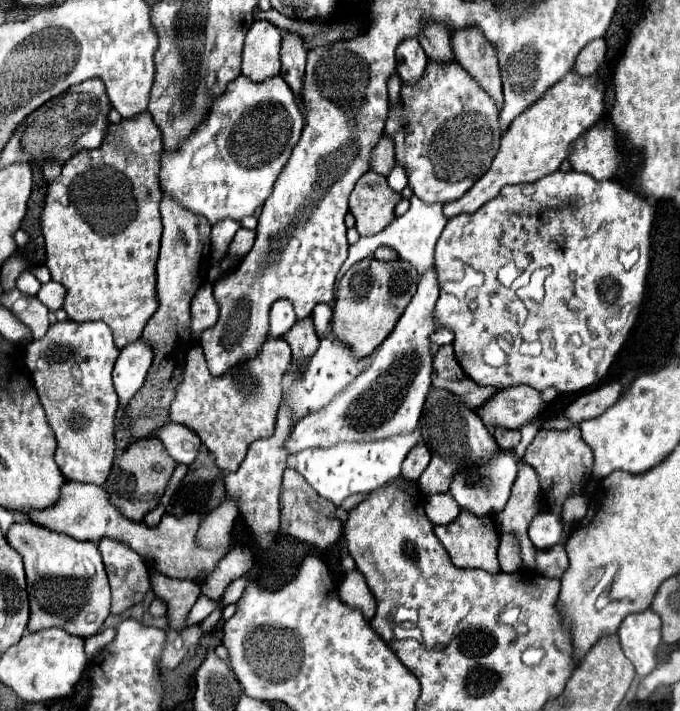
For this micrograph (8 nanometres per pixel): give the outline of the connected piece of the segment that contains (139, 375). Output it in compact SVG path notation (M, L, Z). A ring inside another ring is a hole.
M143 338L127 344L121 350L113 368L113 384L119 394L119 402L123 406L143 386L151 362L153 362L153 346Z

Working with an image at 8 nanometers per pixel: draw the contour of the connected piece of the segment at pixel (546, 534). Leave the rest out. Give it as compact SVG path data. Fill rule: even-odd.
M539 512L529 526L529 538L539 550L547 550L561 544L565 538L561 516L553 512Z

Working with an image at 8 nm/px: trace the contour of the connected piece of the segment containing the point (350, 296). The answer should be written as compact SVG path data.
M375 258L357 262L337 284L333 306L333 336L347 344L357 358L373 354L373 350L391 334L397 320L417 290L419 274L405 260L379 262Z

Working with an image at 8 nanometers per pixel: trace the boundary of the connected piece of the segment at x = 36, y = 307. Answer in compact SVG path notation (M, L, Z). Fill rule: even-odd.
M21 296L11 312L31 330L31 336L37 340L41 336L45 336L47 328L49 328L49 318L47 318L47 308L45 304L41 304L37 300L37 296Z

